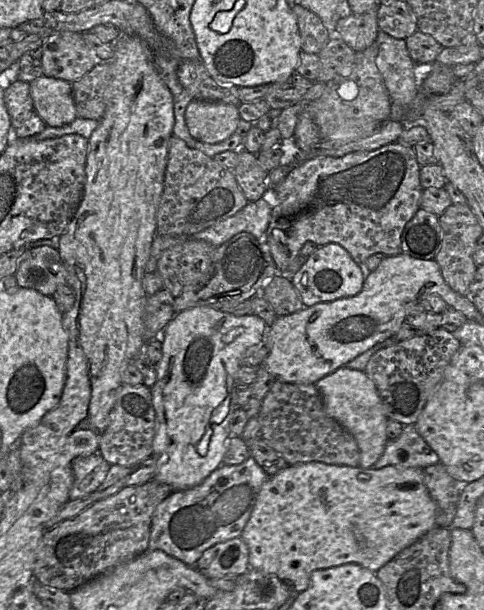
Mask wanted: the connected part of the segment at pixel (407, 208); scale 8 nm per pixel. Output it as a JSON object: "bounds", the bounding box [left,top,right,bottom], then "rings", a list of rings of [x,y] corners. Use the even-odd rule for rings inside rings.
{"bounds":[266,142,423,274],"rings":[[[398,142],[384,145],[372,151],[355,151],[341,157],[318,156],[306,158],[292,167],[288,176],[275,189],[272,194],[273,208],[266,231],[266,242],[268,244],[271,256],[277,267],[277,272],[287,274],[292,261],[300,254],[302,246],[308,242],[314,242],[316,245],[323,246],[328,243],[336,243],[342,246],[353,258],[356,263],[364,263],[368,257],[376,253],[382,253],[385,256],[396,255],[401,252],[401,236],[406,223],[412,219],[420,206],[423,188],[420,184],[421,165],[417,161],[416,152],[413,147]]]}

